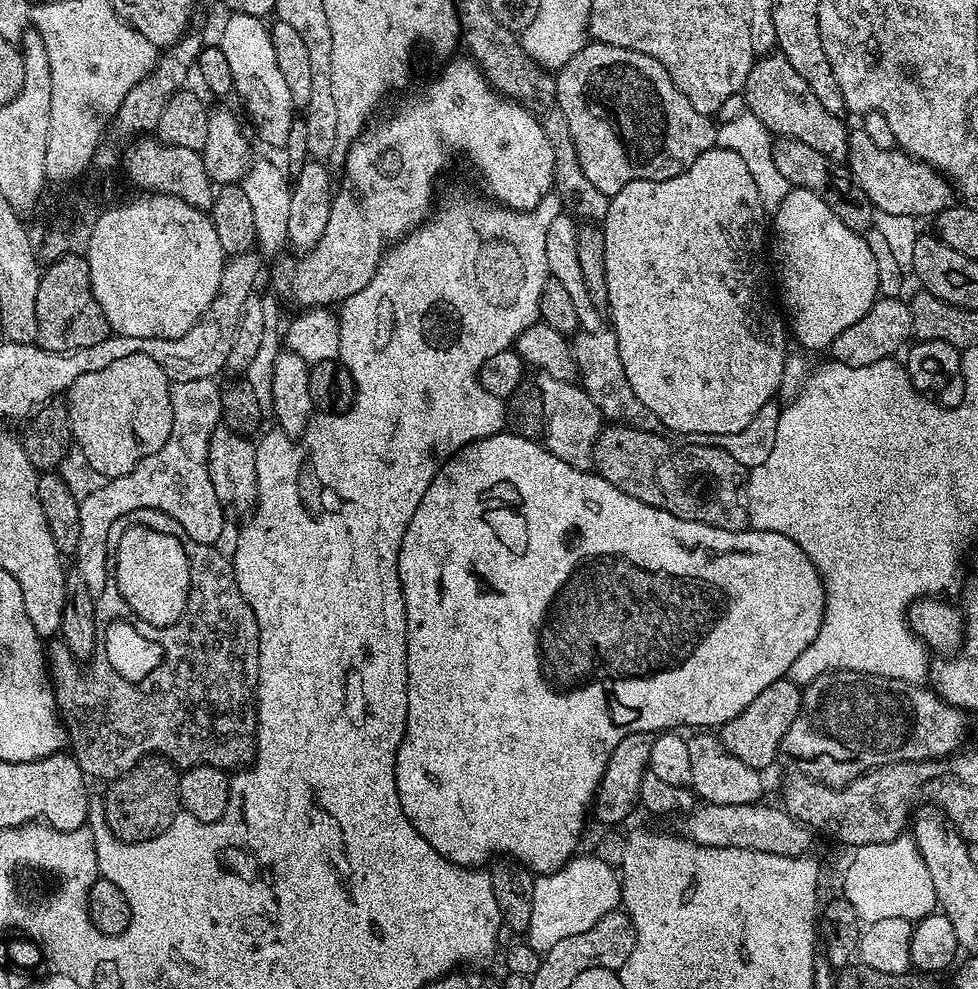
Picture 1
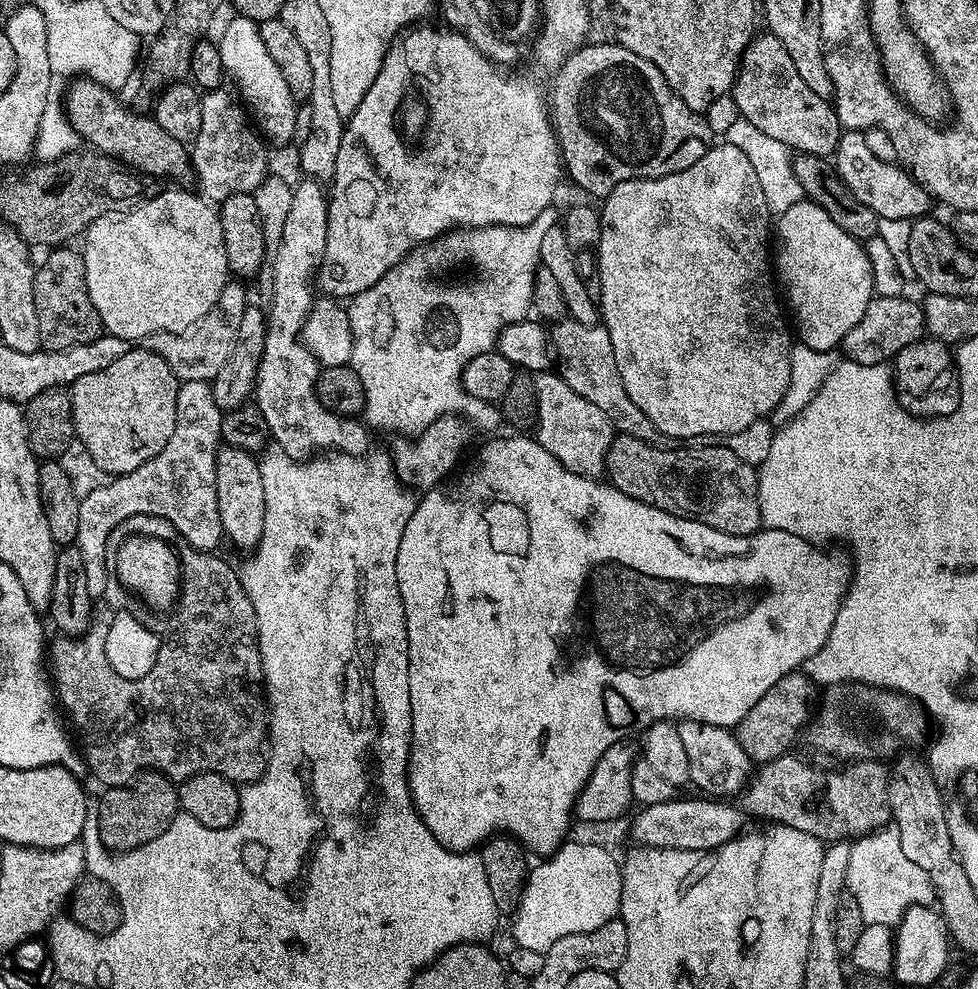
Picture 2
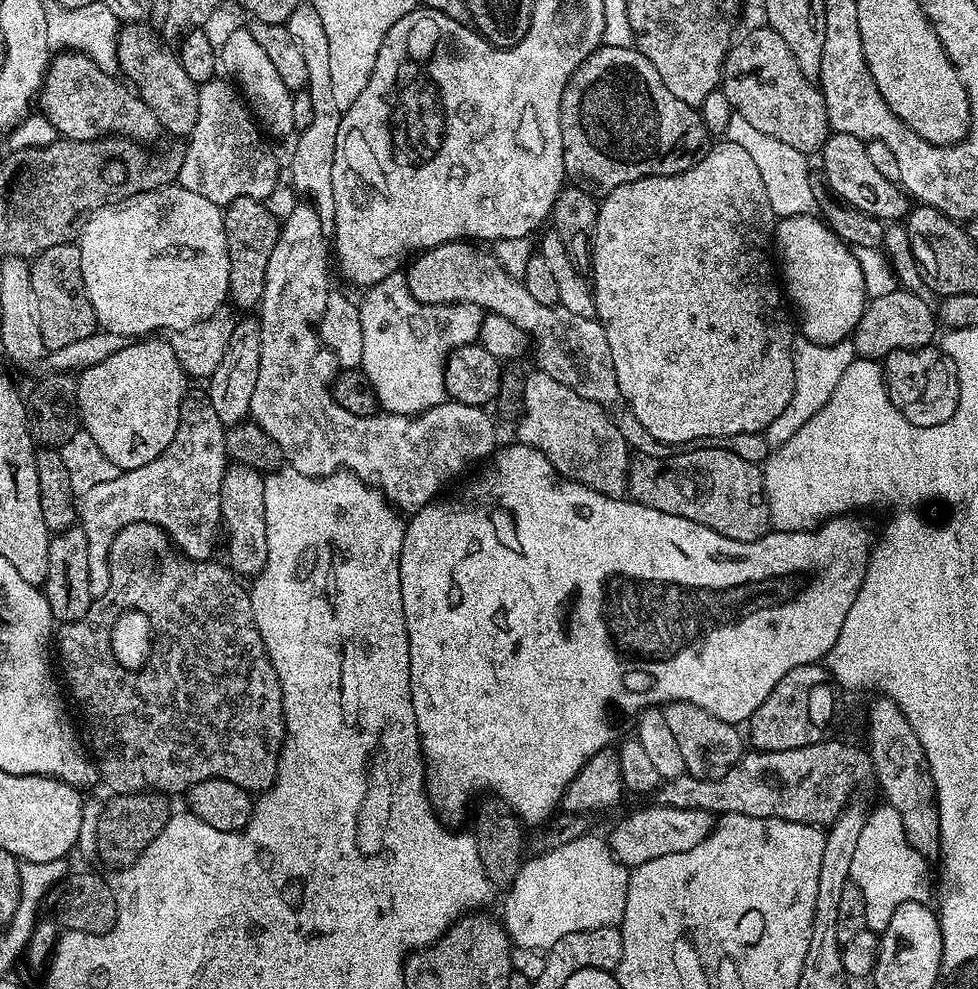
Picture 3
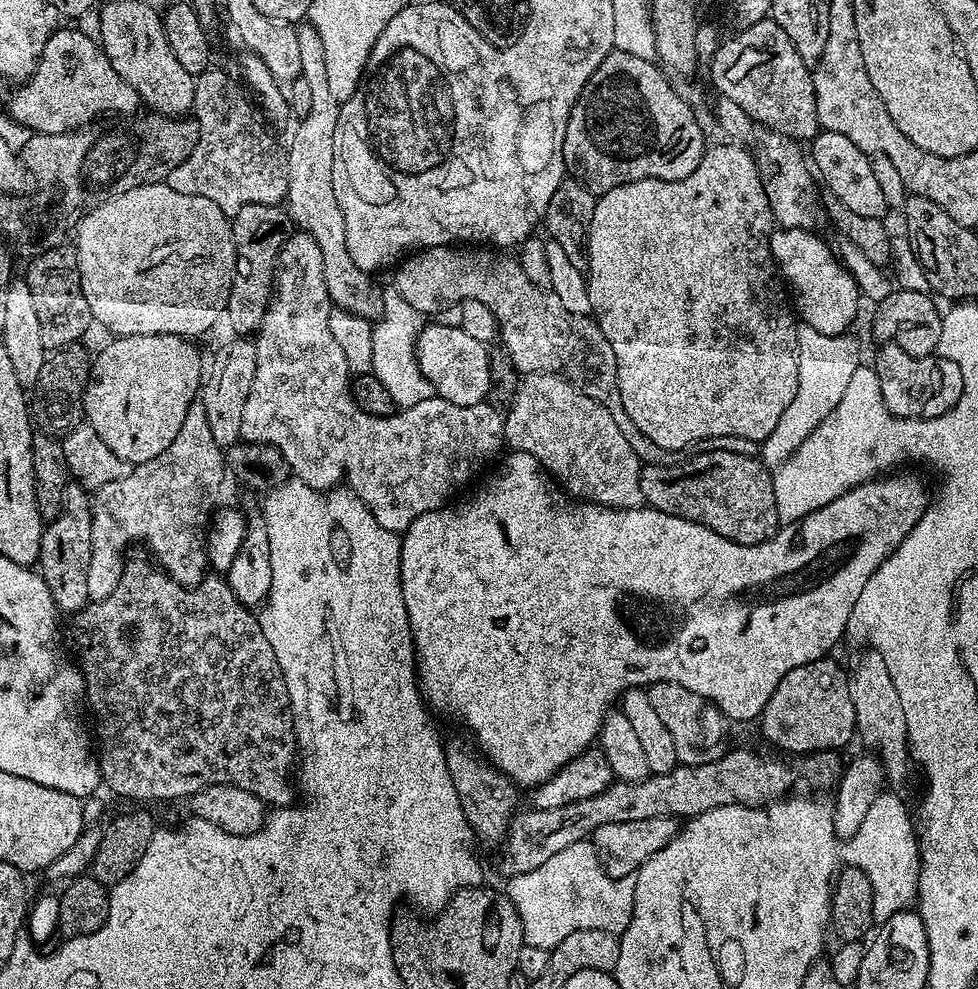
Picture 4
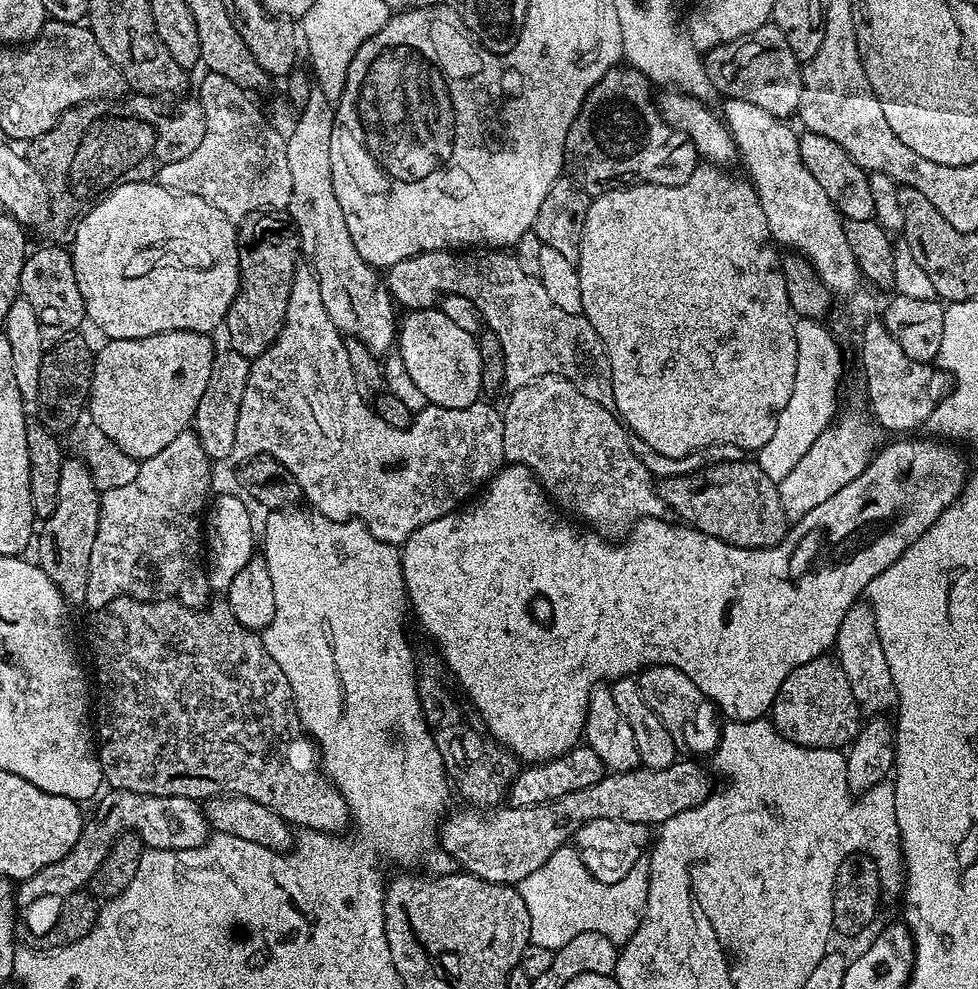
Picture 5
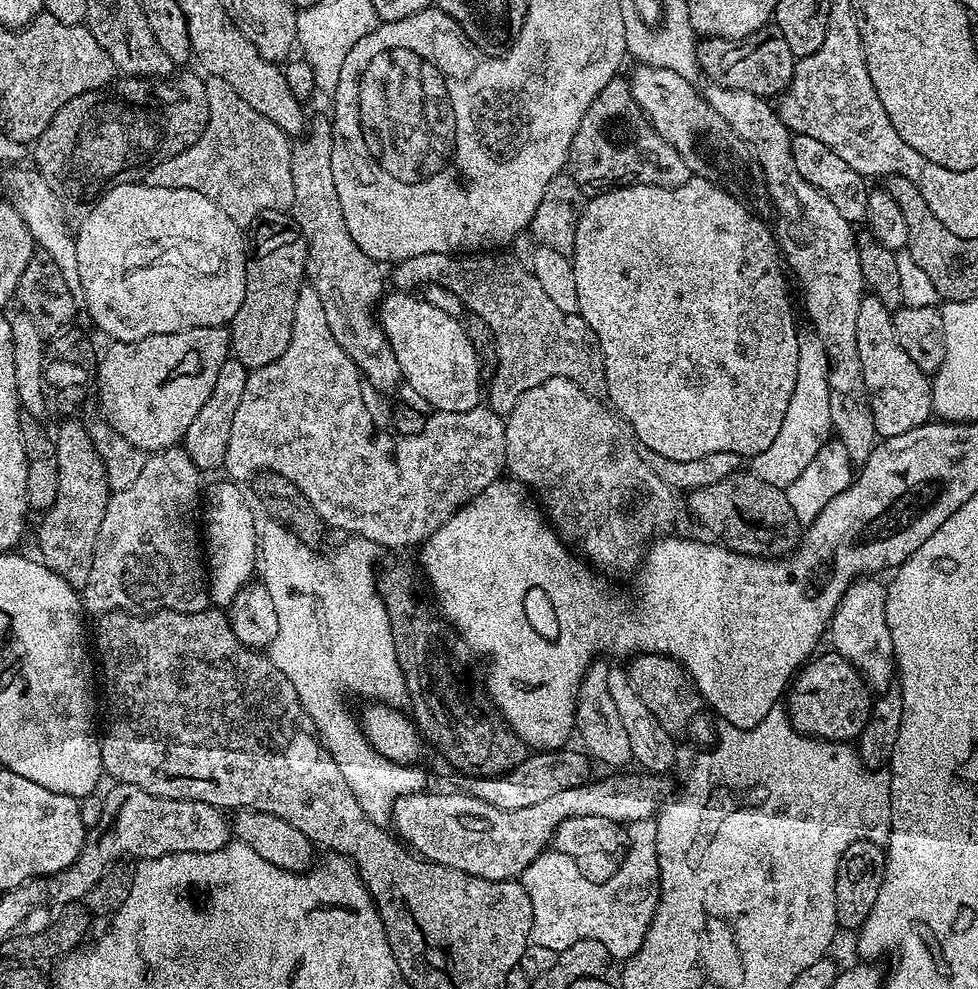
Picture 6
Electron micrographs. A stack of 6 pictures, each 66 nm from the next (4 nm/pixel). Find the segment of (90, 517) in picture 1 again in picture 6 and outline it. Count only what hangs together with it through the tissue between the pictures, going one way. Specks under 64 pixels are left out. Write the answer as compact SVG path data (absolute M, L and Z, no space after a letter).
M183 447L166 448L162 452L148 456L146 466L142 466L142 474L126 490L112 492L108 497L106 518L102 518L102 526L98 530L96 549L94 550L94 566L90 566L90 578L82 589L82 608L85 613L103 614L106 612L131 612L133 614L151 614L158 611L166 612L203 612L209 607L208 582L206 579L206 564L202 559L202 540L198 535L198 509L202 504L202 488L200 492L201 469L190 458Z

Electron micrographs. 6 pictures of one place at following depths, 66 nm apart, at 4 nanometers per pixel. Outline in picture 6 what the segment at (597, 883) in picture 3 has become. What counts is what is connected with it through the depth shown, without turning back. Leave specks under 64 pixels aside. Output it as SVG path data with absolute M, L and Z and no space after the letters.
M655 819L640 820L626 828L628 857L620 864L616 880L595 884L584 877L579 863L572 857L546 850L518 877L530 894L534 906L531 943L550 946L559 954L574 942L593 940L602 942L613 961L623 962L640 949L648 933L656 907L660 901L660 866L656 849Z

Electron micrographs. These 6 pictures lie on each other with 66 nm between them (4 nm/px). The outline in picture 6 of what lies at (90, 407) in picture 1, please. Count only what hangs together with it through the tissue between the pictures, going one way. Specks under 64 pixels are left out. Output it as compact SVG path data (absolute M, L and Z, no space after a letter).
M202 326L201 328L178 330L170 334L154 334L150 338L142 338L141 340L118 340L109 343L109 345L109 348L102 352L98 360L98 388L100 384L101 408L99 411L102 413L103 419L107 420L110 426L114 426L114 430L118 430L118 434L122 434L122 438L126 438L126 442L138 446L146 454L155 454L166 448L177 447L183 441L186 430L190 430L190 422L194 422L198 410L202 410L202 406L206 406L206 398L210 398L211 392L214 391L214 381L218 378L218 370L222 370L222 362L230 359L229 329L224 326L219 328Z

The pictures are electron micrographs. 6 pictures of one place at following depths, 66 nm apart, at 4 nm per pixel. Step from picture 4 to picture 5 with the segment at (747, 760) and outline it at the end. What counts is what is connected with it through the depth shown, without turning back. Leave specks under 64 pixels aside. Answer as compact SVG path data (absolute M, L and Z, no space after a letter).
M680 758L662 770L641 766L633 772L608 772L601 780L594 782L594 786L586 786L586 790L574 790L570 794L562 794L562 798L521 808L500 806L495 810L484 811L476 806L460 806L464 808L458 809L453 816L448 814L443 817L438 829L438 844L446 855L452 857L471 876L486 882L519 886L527 876L534 874L534 870L538 870L538 866L542 866L542 862L546 862L546 858L550 858L550 854L565 847L583 824L594 822L594 818L622 818L622 822L659 826L674 818L674 814L706 802L706 798L713 795L714 788L708 777L709 769L704 769L700 764L703 763L692 758Z

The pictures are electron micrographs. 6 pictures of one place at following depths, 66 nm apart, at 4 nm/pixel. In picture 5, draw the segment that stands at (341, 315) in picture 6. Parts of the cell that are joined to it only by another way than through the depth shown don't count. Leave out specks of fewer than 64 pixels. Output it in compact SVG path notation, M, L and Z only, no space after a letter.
M313 87L306 106L299 109L296 125L292 133L287 133L284 145L286 146L286 162L290 162L291 198L286 209L287 215L297 228L300 237L301 251L310 258L309 265L318 278L319 289L324 307L326 307L331 321L339 331L347 337L361 340L376 356L387 355L395 345L398 334L398 320L394 318L395 303L389 298L387 289L382 283L379 271L369 266L364 258L355 249L353 239L346 227L345 214L342 206L335 197L333 178L330 174L330 134L334 130L333 101L326 98L326 94L319 87Z

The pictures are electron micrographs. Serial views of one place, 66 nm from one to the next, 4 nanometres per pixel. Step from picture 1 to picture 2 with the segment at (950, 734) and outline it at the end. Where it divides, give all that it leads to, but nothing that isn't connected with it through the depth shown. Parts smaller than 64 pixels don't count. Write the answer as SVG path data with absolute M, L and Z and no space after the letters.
M847 682L829 684L823 692L824 697L821 700L819 697L818 707L806 728L809 742L818 751L841 756L841 761L844 762L883 761L884 756L891 757L897 750L912 750L915 749L912 748L915 744L925 743L924 735L928 732L930 717L917 700L912 700L900 692L891 692L889 688Z

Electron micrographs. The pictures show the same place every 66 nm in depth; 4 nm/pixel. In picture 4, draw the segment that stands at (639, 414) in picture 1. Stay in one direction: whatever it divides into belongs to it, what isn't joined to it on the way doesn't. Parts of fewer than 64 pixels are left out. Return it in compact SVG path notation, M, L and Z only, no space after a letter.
M441 246L438 248L426 248L419 254L409 255L399 261L396 272L396 284L394 291L398 293L405 302L414 306L414 310L431 314L443 306L444 300L473 300L482 302L482 306L490 306L490 314L500 327L499 339L502 346L510 354L517 372L527 374L530 372L549 372L555 376L560 376L564 380L569 380L582 394L594 398L606 410L610 410L610 418L614 418L618 430L622 430L622 435L626 437L626 442L630 442L630 450L638 454L641 465L645 464L666 464L669 463L670 454L662 446L650 442L634 422L630 422L630 414L622 406L622 394L618 390L618 366L614 358L614 350L610 350L610 342L606 342L606 334L596 324L591 315L570 314L562 302L546 288L539 288L522 274L522 266L519 259L503 256L503 251L489 250L484 246Z

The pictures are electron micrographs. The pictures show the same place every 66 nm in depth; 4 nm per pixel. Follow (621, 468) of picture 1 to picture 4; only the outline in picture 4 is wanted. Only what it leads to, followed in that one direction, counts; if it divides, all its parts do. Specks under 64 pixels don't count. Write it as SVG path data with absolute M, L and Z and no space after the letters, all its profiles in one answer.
M709 447L709 452L700 452L681 464L645 464L640 469L640 485L642 498L649 508L674 514L678 518L686 518L690 522L698 522L714 534L722 534L722 538L730 538L730 542L739 544L757 544L771 540L775 532L780 531L782 521L778 514L778 506L774 502L773 473L769 471L762 459L746 454L730 454L730 450Z

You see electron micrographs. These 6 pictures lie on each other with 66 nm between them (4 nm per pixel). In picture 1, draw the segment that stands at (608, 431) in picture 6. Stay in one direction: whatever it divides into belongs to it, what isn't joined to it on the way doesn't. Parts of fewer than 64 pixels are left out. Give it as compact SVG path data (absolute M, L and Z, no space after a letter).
M543 374L537 375L535 382L540 387L544 403L543 439L546 441L548 451L562 458L566 466L591 469L592 451L602 427L602 417L598 406L594 406L594 402L585 394L579 383L550 378Z

